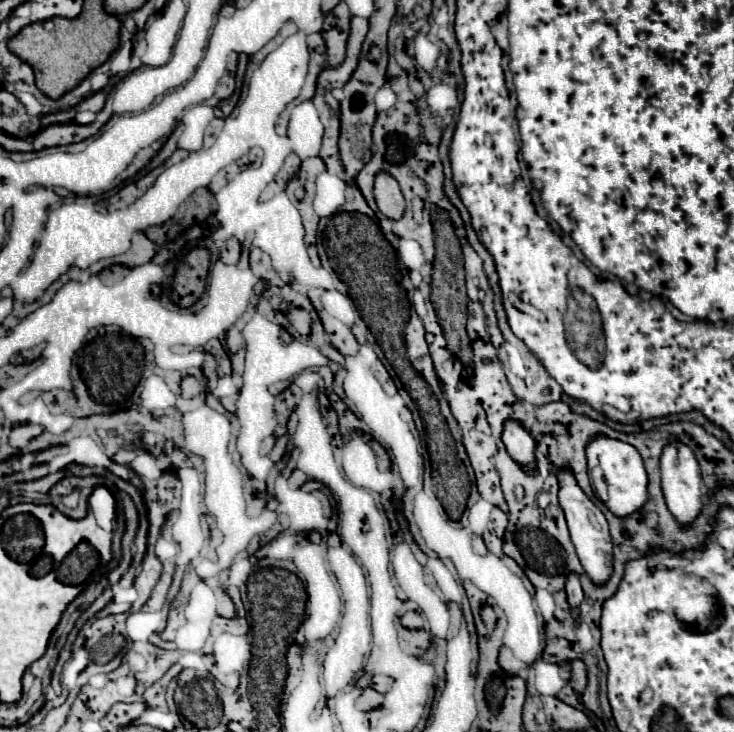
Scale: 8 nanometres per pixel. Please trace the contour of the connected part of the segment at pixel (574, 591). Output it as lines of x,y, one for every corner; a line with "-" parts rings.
568,574
568,578
566,578
566,594
568,594
570,606
578,606
582,602
584,594
582,594
582,588
580,588
578,574

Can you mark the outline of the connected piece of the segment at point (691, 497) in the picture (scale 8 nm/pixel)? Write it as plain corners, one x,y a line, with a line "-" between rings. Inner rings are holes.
670,442
662,448
662,456
660,456
660,470
662,470
662,490
664,490
664,498
668,504
668,510
674,514
674,518
682,524
692,522
700,508
702,508
702,478
700,478
700,468
698,462
694,458
694,452
684,446
682,442

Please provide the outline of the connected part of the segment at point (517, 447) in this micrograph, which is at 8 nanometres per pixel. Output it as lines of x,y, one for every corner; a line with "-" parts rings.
512,418
508,422
504,422
502,442
506,444
508,454
516,462
520,462
528,472
534,470
534,466
536,466
536,460
534,460
534,440
532,440
530,432
524,430
524,426
520,426
520,422
512,422

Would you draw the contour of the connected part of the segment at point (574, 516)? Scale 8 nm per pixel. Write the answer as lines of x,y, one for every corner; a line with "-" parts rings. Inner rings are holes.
560,468
558,482
560,482
560,490
558,490
560,506
566,514
566,522
568,522
570,536
576,546
578,558
580,558
586,574
592,578
592,582
604,584
612,572
612,540
610,540
610,532
608,532
608,522
606,522
604,514
600,512
600,508
584,494
584,490
580,490
572,470

